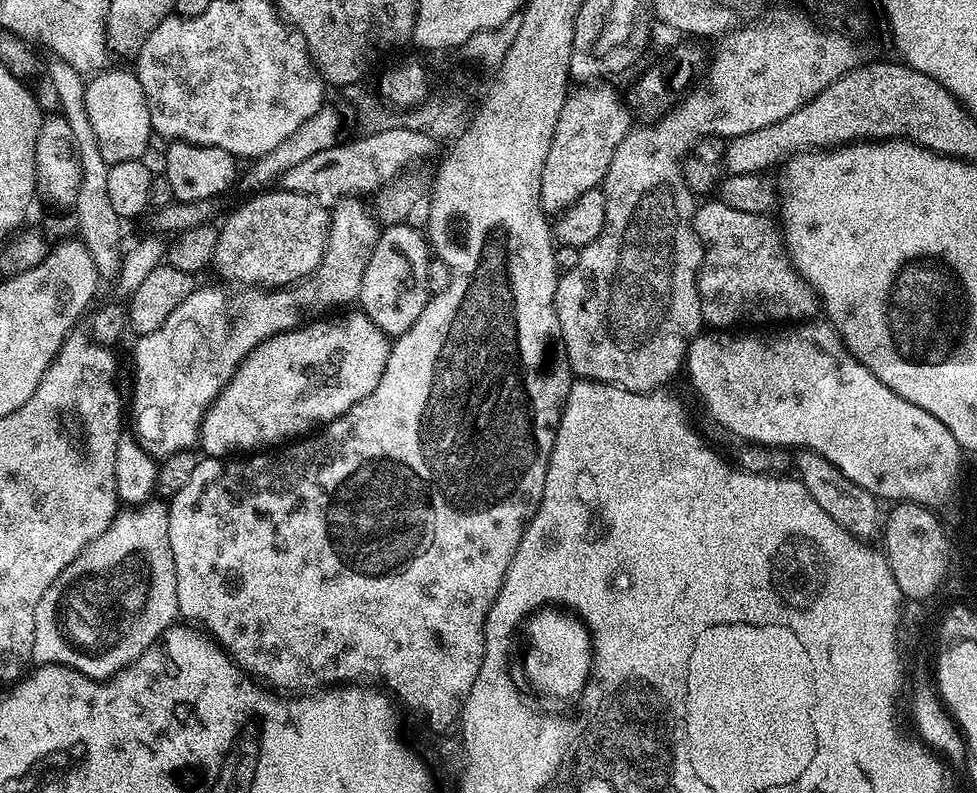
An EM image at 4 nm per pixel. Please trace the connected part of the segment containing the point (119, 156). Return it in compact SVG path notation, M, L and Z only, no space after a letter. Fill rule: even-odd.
M101 70L87 81L86 114L90 114L90 126L94 126L98 146L102 149L102 158L106 158L111 166L118 162L141 159L148 143L154 140L154 133L150 122L150 106L135 71L108 71Z

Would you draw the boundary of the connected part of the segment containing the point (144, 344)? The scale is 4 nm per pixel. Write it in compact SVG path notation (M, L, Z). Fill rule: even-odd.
M349 198L331 209L328 248L324 251L322 262L303 280L287 286L198 286L190 298L186 298L186 302L182 302L182 306L178 306L178 310L174 310L174 314L170 314L170 318L158 326L158 330L137 339L137 344L132 348L132 428L136 431L134 439L149 455L153 458L176 456L187 448L196 448L200 425L208 408L235 378L240 364L260 344L280 332L288 332L292 328L319 320L325 314L335 313L340 310L335 308L340 308L343 304L355 305L359 301L362 274L366 274L366 266L370 263L381 233L369 209L360 204L363 203L359 199Z

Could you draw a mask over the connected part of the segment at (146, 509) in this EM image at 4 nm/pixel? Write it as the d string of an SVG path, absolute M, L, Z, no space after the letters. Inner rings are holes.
M149 502L133 507L131 510L117 511L116 517L113 518L109 528L102 534L98 534L98 538L94 538L94 542L90 542L86 546L86 550L82 550L82 554L78 554L78 558L74 558L74 562L70 562L70 566L66 566L66 570L62 570L62 574L58 574L58 578L54 578L54 582L46 590L46 594L42 594L42 598L34 610L34 650L32 651L32 658L37 665L61 664L67 668L78 670L83 676L90 677L91 680L110 680L128 665L135 663L148 648L151 648L163 637L168 628L177 623L180 616L178 610L178 578L174 574L174 554L170 554L168 505L164 502L156 503Z

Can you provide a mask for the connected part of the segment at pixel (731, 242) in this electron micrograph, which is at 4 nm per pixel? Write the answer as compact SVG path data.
M720 198L709 199L697 207L694 223L704 245L698 294L705 325L728 330L744 319L808 322L821 315L820 293L793 263L781 225L772 218L734 209Z

